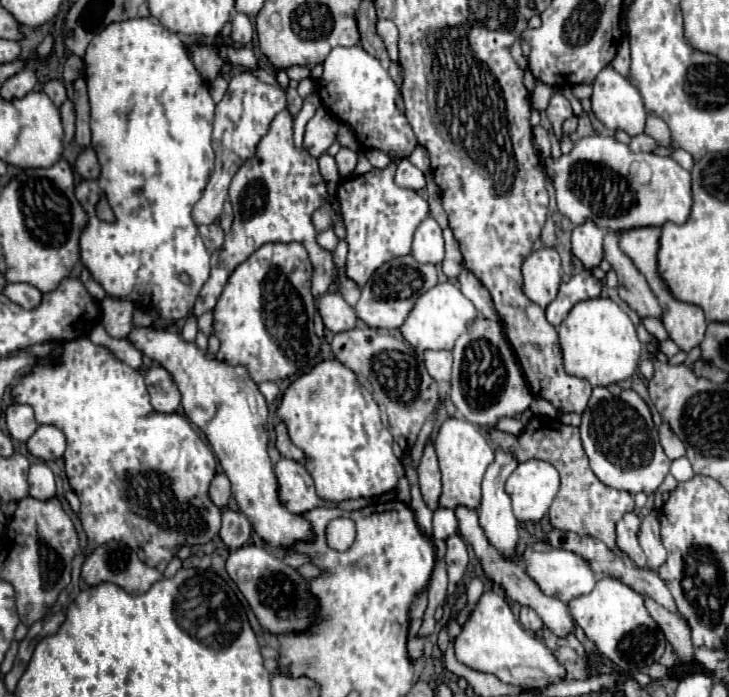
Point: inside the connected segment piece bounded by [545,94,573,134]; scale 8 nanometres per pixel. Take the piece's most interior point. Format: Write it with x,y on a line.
559,108

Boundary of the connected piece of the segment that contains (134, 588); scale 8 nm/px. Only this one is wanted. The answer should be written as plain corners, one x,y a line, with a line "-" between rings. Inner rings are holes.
107,542
99,548
95,548
83,562
83,570
81,570
81,578
89,584
101,584
101,582
113,582
117,586
121,586
125,592
129,594
143,594
147,592
155,582
159,582
163,578
163,574
147,564
143,564
137,556
137,552
121,542

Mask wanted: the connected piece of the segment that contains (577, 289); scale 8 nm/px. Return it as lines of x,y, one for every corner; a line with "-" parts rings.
581,270
579,274
573,274
569,282
563,282
559,288
557,298
547,306
547,320
553,326
559,326
561,320
569,314
569,310
581,302
599,296
601,282
587,270

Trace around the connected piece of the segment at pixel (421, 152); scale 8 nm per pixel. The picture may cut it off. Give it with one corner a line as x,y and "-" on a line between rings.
417,146
415,152
411,152
409,160
411,160
411,164
415,164
423,174
429,172
429,156
427,156
427,150
425,150
423,146

